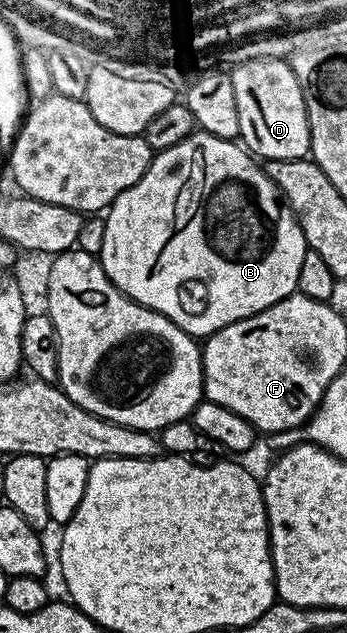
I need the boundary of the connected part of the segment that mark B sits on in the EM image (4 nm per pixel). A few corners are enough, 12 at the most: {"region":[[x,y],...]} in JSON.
{"region":[[238,141],[158,151],[111,283],[192,336],[296,293],[307,241]]}

